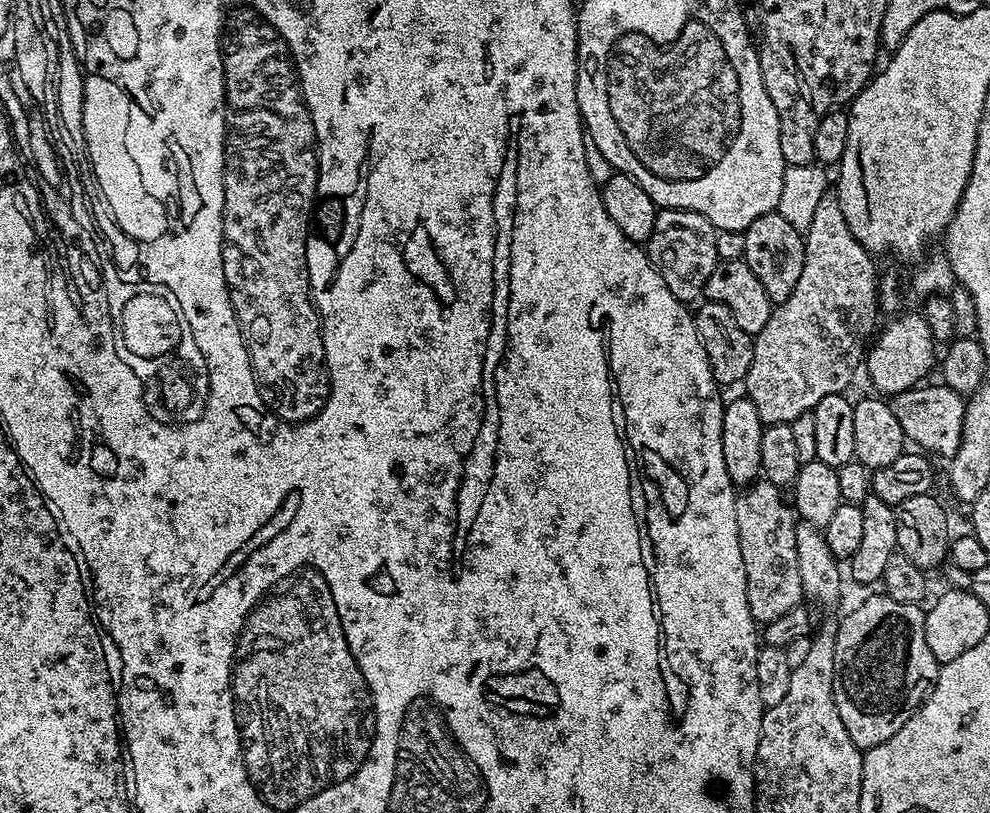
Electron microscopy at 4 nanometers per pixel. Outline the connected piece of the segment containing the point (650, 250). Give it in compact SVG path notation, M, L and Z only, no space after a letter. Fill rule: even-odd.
M660 208L657 211L654 230L646 242L646 251L648 261L656 267L674 298L693 302L704 296L706 282L710 274L714 274L718 263L715 250L717 231L701 212L687 212L684 208Z

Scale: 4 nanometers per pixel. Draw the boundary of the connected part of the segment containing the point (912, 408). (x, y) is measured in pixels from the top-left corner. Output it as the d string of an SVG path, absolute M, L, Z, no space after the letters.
M943 384L937 386L915 386L902 394L895 394L889 399L894 418L901 423L907 441L916 442L919 449L944 456L950 460L961 445L962 426L965 422L965 399Z

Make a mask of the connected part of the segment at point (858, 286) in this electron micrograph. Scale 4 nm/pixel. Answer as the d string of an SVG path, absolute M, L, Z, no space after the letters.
M829 190L822 194L821 200L818 201L818 207L814 209L814 219L810 222L810 230L803 233L803 237L804 261L802 262L802 275L798 277L798 286L794 286L794 294L790 294L790 298L786 298L786 302L773 307L766 326L762 326L762 330L754 337L752 342L754 358L750 362L750 370L744 375L742 381L742 388L748 401L754 406L758 418L765 426L770 424L791 424L794 418L815 410L818 402L822 402L822 398L826 398L830 394L843 393L845 391L844 387L851 382L856 367L860 368L862 361L865 359L866 345L869 343L868 335L872 332L872 323L876 320L876 312L878 313L878 271L876 272L875 266L872 265L873 253L867 252L858 242L858 238L854 238L854 234L850 234L850 226L846 226L846 218L842 215L842 206L839 198L836 197L835 191Z

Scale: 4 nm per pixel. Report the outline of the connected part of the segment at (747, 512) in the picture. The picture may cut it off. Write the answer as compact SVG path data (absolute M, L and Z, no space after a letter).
M757 478L736 497L736 521L738 542L742 546L742 566L746 566L746 598L750 602L750 614L757 625L763 626L782 618L786 610L794 610L804 600L802 578L798 575L798 550L796 549L796 525L789 501L782 497L781 489L768 480Z

